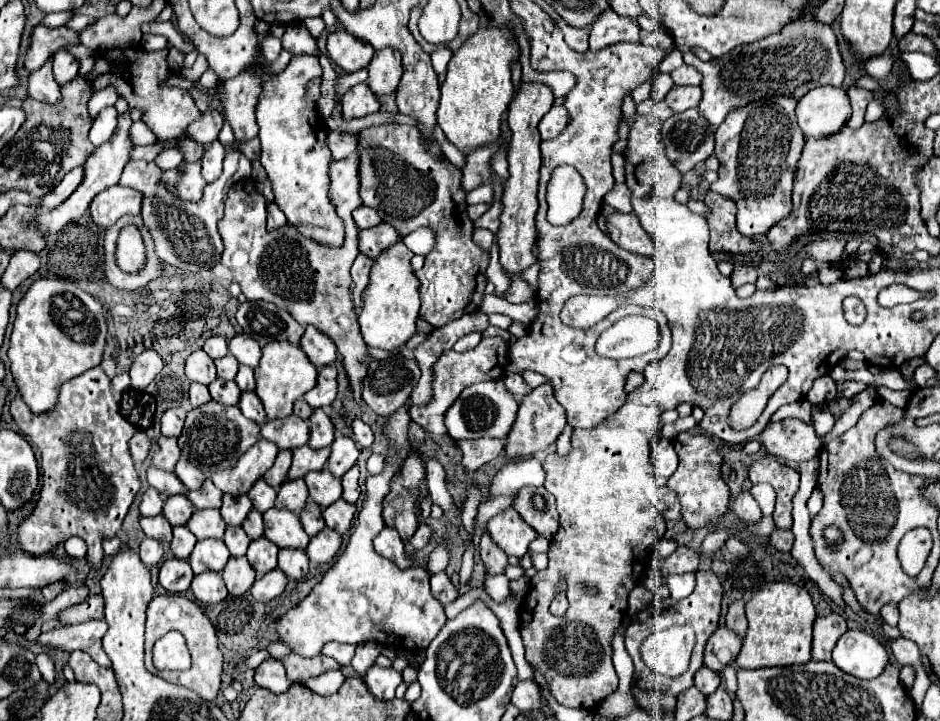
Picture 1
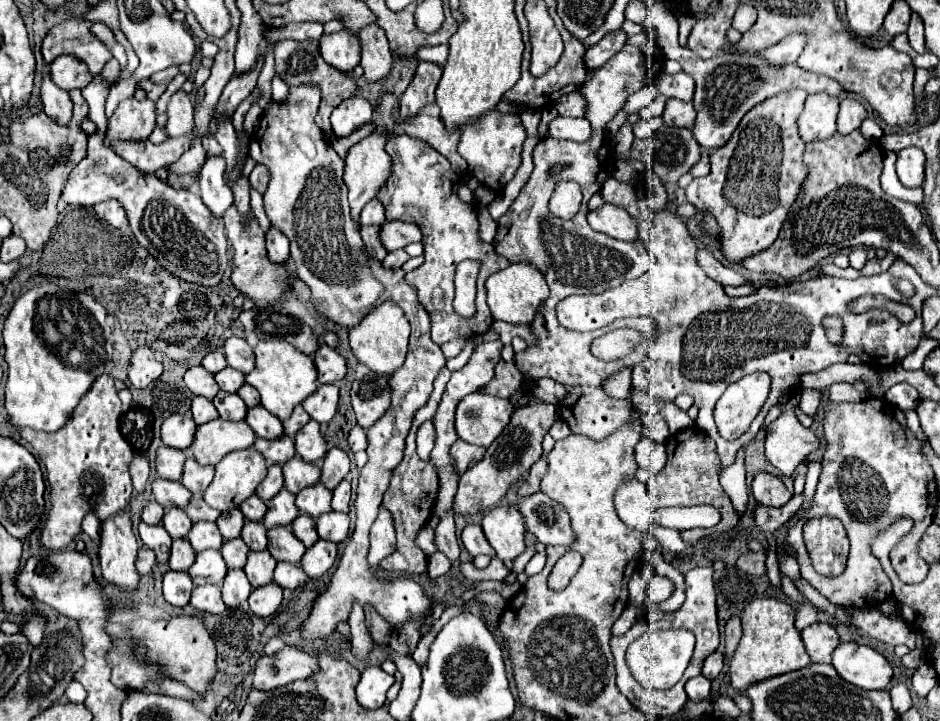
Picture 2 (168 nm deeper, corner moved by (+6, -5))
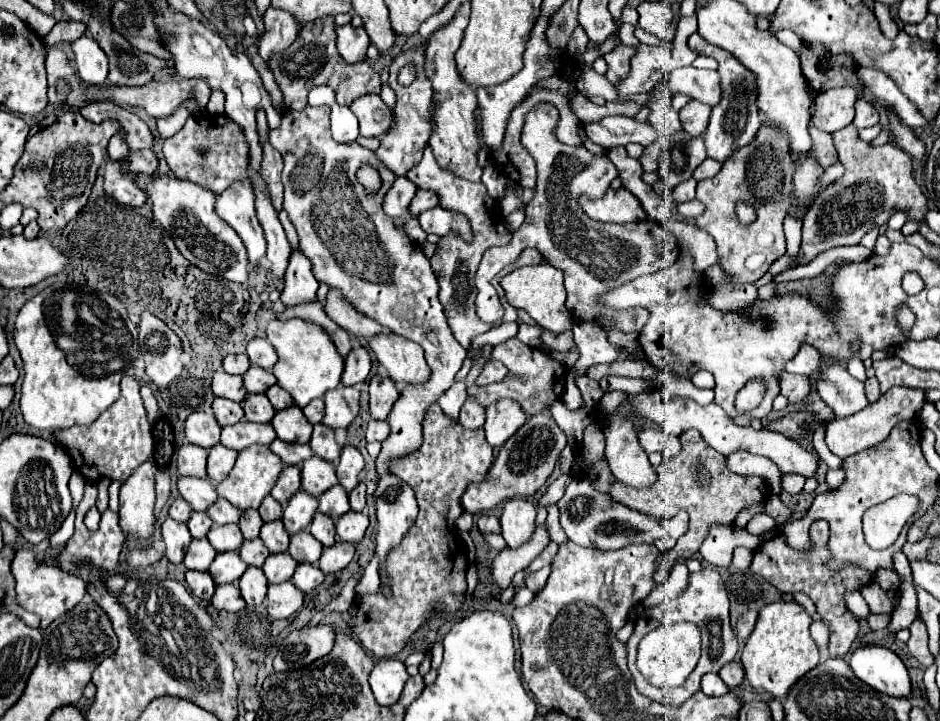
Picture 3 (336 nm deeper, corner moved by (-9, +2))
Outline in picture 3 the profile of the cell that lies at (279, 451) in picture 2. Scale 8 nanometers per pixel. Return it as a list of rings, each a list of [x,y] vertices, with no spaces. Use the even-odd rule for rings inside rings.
[[[275,439],[271,443],[271,451],[281,457],[285,465],[299,465],[307,457],[311,457],[311,447],[309,445],[299,445],[299,443],[285,443],[281,439]]]

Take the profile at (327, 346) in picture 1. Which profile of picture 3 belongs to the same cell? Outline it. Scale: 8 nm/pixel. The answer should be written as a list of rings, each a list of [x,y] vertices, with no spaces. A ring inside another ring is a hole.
[[[353,347],[345,357],[345,371],[341,375],[343,385],[363,383],[371,371],[371,357],[365,347]]]

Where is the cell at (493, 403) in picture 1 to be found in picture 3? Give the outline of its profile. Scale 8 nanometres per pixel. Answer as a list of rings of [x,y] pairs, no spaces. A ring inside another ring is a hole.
[[[501,399],[489,407],[485,407],[485,435],[489,445],[501,447],[525,421],[527,415],[521,405],[513,399]]]

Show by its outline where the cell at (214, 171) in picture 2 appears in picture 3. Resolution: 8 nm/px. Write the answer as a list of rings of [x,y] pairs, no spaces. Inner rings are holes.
[[[233,181],[221,195],[217,195],[215,209],[219,217],[225,219],[243,239],[249,261],[257,263],[265,255],[267,247],[263,241],[263,229],[255,217],[251,183]]]

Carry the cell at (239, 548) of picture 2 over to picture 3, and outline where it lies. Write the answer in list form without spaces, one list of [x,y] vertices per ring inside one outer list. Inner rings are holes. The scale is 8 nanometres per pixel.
[[[251,539],[251,541],[243,541],[239,555],[247,565],[261,567],[263,561],[267,559],[267,555],[269,555],[269,549],[265,547],[265,543],[261,539]]]

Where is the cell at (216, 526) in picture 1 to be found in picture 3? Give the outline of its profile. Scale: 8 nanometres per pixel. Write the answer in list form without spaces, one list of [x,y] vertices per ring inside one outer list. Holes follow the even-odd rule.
[[[229,523],[229,525],[213,525],[207,533],[209,543],[219,551],[235,551],[241,547],[243,543],[243,535],[237,523]]]

